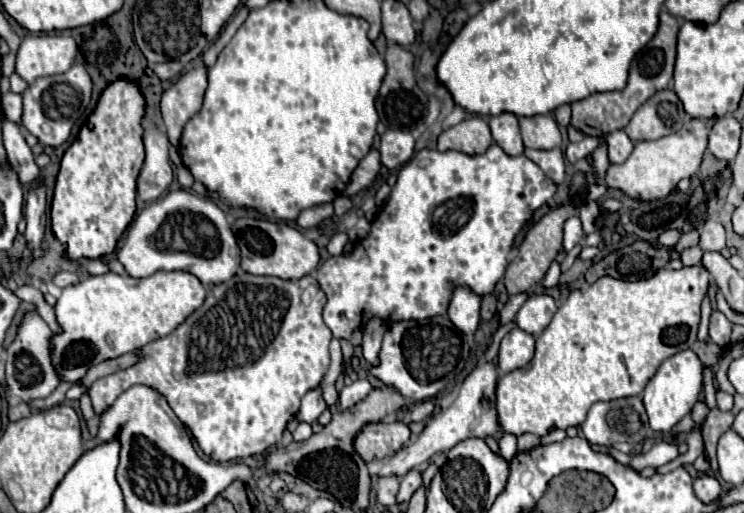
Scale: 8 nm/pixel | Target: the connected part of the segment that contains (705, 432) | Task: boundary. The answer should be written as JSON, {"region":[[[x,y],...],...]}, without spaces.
{"region":[[[714,408],[710,410],[710,414],[706,416],[704,420],[704,428],[702,428],[702,438],[704,438],[704,454],[710,462],[710,468],[716,472],[718,470],[718,462],[716,462],[716,444],[718,444],[718,438],[728,430],[728,428],[722,428],[724,420],[720,420],[722,410]]]}

